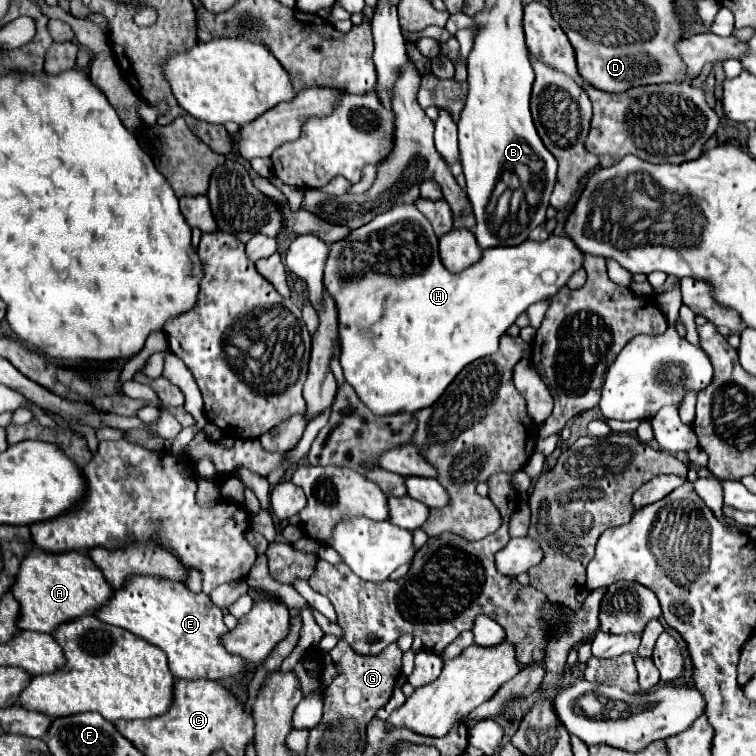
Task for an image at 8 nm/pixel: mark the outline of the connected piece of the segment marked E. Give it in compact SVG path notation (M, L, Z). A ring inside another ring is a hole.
M132 574L132 578L128 578L120 590L114 590L112 598L94 612L94 616L164 650L174 678L226 680L244 672L242 658L232 656L220 644L220 634L228 632L222 622L222 610L210 596L204 592L196 594L186 586L180 586L180 582L164 582L164 578Z

